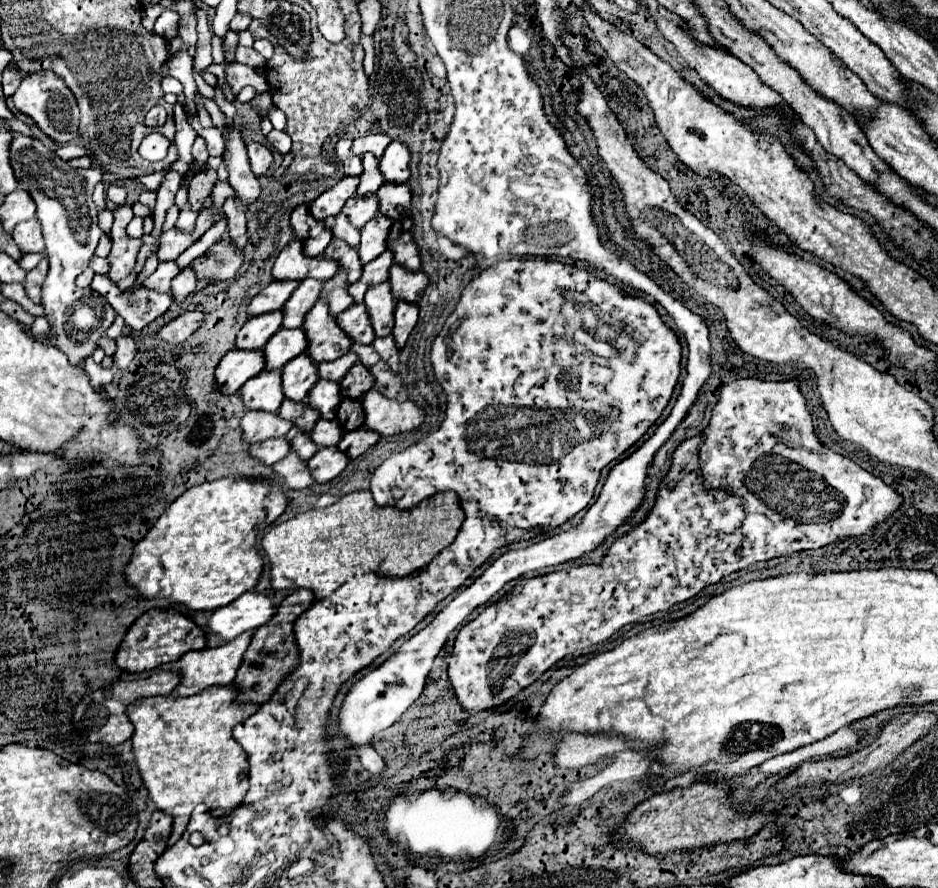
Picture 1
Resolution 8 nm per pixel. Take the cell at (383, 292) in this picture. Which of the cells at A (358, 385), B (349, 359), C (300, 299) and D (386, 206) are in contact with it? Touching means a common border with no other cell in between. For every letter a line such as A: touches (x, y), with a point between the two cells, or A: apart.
A: apart
B: apart
C: apart
D: apart

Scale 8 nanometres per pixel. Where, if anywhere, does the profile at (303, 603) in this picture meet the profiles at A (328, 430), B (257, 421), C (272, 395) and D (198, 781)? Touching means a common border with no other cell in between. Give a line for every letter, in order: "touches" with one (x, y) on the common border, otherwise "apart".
A: apart
B: apart
C: apart
D: touches (243, 702)

